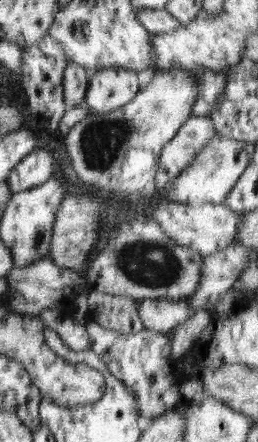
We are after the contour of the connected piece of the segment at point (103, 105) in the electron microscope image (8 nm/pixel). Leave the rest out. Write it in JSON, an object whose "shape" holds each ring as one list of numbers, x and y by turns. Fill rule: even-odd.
{"shape":[[109,67,90,73,85,100,91,111,110,113,131,103,139,90,136,72]]}

